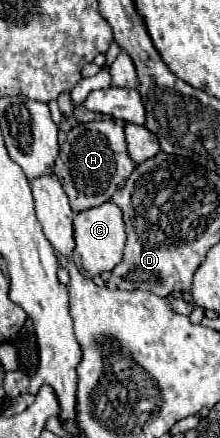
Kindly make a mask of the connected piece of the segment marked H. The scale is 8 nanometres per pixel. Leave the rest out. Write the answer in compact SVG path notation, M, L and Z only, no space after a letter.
M112 118L79 124L67 134L67 142L59 148L53 174L61 182L75 214L109 202L111 196L125 186L127 178L135 170L135 162L127 154L125 124L123 120Z

